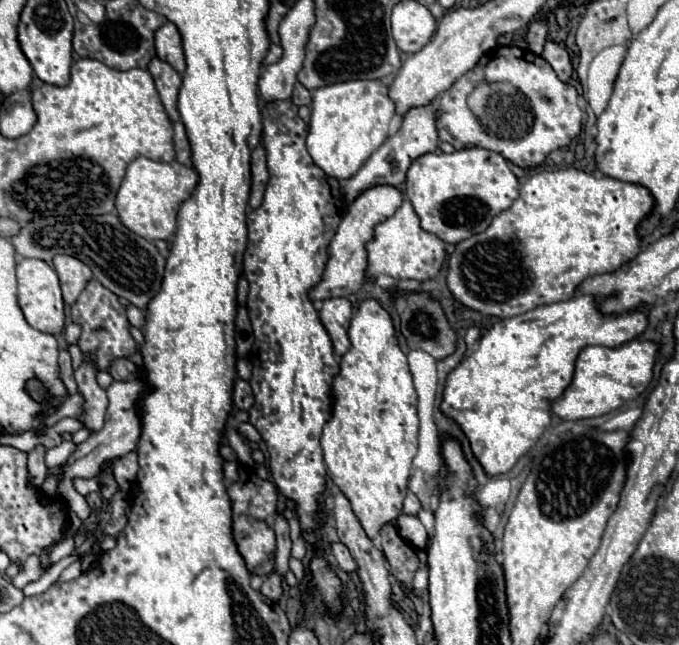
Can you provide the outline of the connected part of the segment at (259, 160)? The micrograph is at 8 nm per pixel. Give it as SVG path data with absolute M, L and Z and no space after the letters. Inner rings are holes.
M255 147L251 153L251 199L249 205L255 209L261 205L263 201L263 193L269 181L269 173L267 173L267 159L265 159L265 151L263 147Z

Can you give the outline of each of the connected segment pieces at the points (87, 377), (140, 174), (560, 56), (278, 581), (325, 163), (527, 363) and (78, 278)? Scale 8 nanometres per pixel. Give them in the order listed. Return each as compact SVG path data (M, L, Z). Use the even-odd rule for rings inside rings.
M83 361L81 367L75 371L75 381L79 387L79 393L83 395L83 411L77 415L77 419L87 427L91 433L99 431L105 423L105 411L107 411L107 395L95 381L97 369Z
M137 157L127 165L125 177L115 197L115 209L121 223L149 241L171 239L177 227L179 205L193 193L197 185L197 173L193 167L179 165L177 161L161 163L147 157Z
M547 41L541 57L553 67L553 71L557 73L557 77L561 81L569 81L569 77L573 73L573 67L571 67L571 59L569 59L569 53L567 53L565 47L561 47L553 41Z
M275 571L271 575L267 575L263 581L263 587L261 587L261 593L265 597L269 597L271 601L279 601L283 595L283 577Z
M345 81L319 87L311 101L307 151L313 163L333 179L349 179L383 145L389 135L395 105L387 97L383 81Z
M579 295L501 319L479 339L479 347L447 375L439 409L461 427L485 473L503 475L543 435L551 421L551 401L559 399L571 383L579 351L587 345L621 347L645 327L647 315L643 313L603 317L591 297Z
M55 255L53 257L53 267L59 275L63 301L67 305L73 305L77 301L79 293L85 289L85 285L93 277L91 269L85 263L81 263L79 259L69 257L69 255Z

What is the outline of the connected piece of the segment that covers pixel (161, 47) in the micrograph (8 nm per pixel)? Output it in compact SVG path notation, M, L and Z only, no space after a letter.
M165 23L155 31L157 57L169 63L177 73L185 71L185 55L181 47L181 35L173 23Z

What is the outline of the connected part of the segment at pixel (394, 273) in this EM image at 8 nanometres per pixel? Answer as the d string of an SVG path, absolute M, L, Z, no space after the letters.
M403 199L403 205L395 211L393 217L381 221L375 227L373 239L365 245L367 249L367 281L375 281L377 275L389 275L395 281L401 279L415 279L415 281L427 281L435 277L445 261L445 243L439 241L433 233L423 233L419 229L419 217L415 217L415 211L411 209L411 203Z

